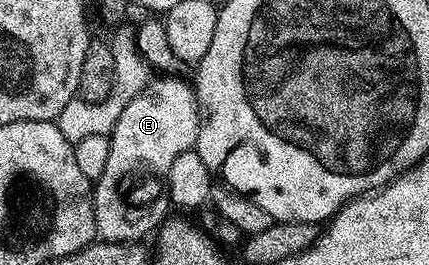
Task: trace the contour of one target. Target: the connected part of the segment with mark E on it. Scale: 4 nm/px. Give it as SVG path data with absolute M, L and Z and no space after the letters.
M153 78L142 93L122 109L122 117L118 117L118 125L114 125L110 157L93 188L96 231L103 242L137 242L148 231L153 232L165 216L165 200L156 200L163 196L164 178L178 153L195 148L196 134L200 132L196 92L189 80L187 83L180 78Z

